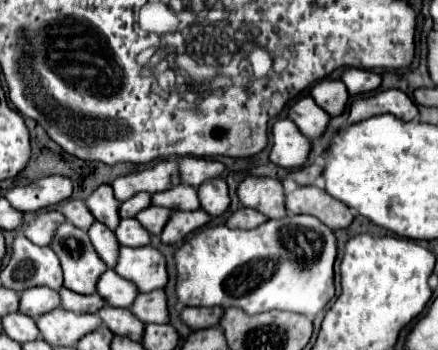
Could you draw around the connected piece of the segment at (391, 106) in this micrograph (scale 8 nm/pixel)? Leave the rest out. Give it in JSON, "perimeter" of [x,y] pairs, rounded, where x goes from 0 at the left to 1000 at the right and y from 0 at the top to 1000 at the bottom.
{"perimeter":[[[913,254],[858,260],[840,277],[804,289],[795,351],[817,351],[817,346],[831,346],[836,334],[854,334],[868,323],[895,323],[918,346],[945,346],[954,334],[954,306]]]}

